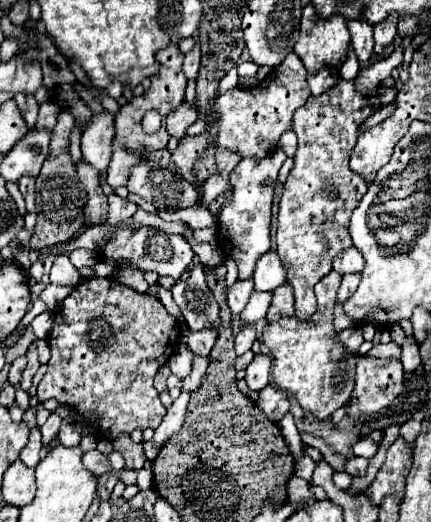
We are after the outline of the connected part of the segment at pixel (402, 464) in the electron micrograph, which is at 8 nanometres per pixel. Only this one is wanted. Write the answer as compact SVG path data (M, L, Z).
M399 437L389 447L385 465L379 469L375 481L365 491L375 505L379 505L385 495L403 495L403 483L409 465L411 465L411 445L405 445Z

